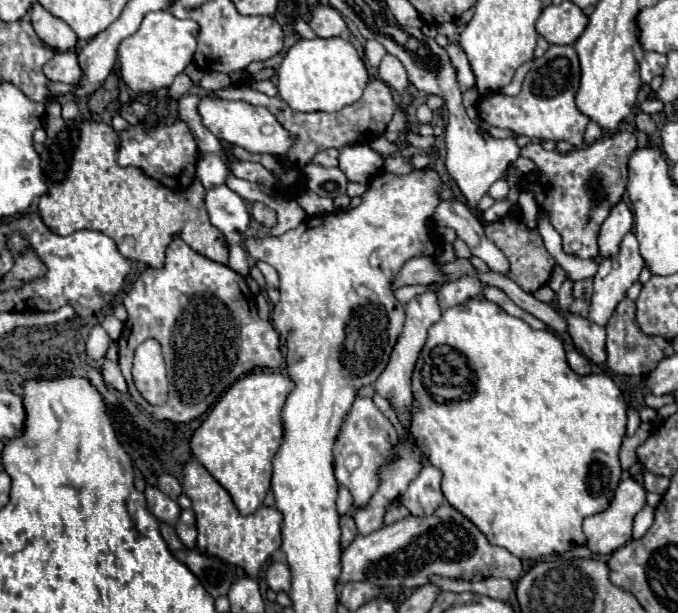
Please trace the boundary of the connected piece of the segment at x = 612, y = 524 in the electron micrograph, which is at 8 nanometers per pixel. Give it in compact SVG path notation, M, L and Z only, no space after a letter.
M623 478L615 490L615 498L611 500L609 508L593 514L589 518L583 520L583 534L585 534L585 546L599 554L599 556L609 556L613 554L617 548L625 546L631 540L631 524L633 524L633 516L645 506L645 488L641 486L641 482L637 482L635 478Z

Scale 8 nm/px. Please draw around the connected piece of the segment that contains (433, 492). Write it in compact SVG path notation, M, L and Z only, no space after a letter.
M425 462L417 478L409 484L405 494L401 496L401 504L413 516L435 514L435 510L445 502L439 484L441 484L441 472L435 466Z

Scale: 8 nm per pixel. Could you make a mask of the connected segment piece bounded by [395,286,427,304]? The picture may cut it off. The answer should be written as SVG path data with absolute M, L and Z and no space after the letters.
M411 286L411 288L397 288L395 290L395 298L401 302L401 304L405 304L405 302L409 302L411 298L415 298L417 294L421 294L421 292L425 292L427 290L427 286Z

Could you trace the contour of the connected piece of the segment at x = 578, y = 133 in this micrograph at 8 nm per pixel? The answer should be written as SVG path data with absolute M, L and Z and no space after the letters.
M549 46L549 50L535 60L535 66L523 78L523 88L517 96L481 96L477 102L479 116L497 128L527 136L531 140L565 140L579 148L583 144L583 132L589 122L575 106L575 92L579 88L579 58L573 46Z

